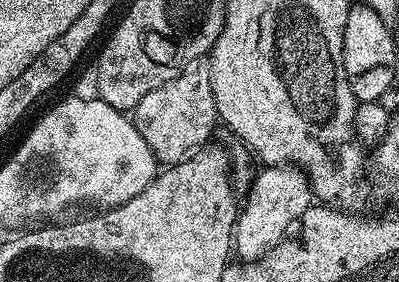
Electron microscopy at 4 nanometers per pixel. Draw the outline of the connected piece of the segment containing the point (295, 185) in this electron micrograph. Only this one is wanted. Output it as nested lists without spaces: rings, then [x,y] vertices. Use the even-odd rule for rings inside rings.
[[[264,165],[259,169],[247,188],[248,200],[243,200],[236,217],[234,251],[244,261],[261,258],[272,246],[283,243],[289,234],[288,226],[295,219],[303,220],[306,209],[314,203],[310,181],[299,167]]]

